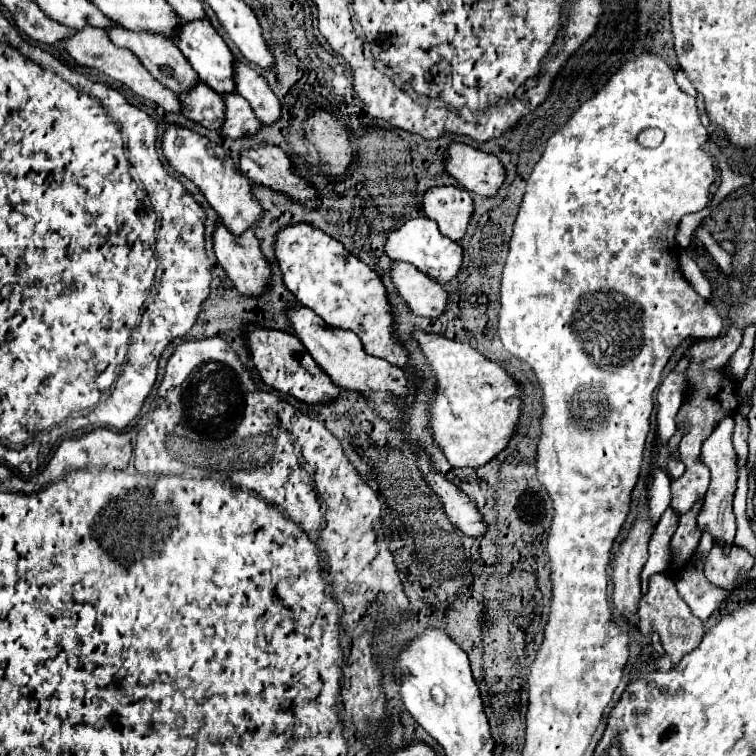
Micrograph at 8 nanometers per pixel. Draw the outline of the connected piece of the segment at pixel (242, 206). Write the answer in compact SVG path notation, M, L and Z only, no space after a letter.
M166 125L164 129L164 137L162 137L162 151L164 157L168 159L168 163L172 165L174 171L178 171L180 175L188 177L206 197L206 201L210 203L210 207L222 217L222 221L228 225L228 229L236 235L240 235L244 229L252 227L260 215L262 215L262 207L258 205L258 201L254 199L252 191L250 191L250 181L248 177L244 177L238 167L234 165L234 161L226 155L226 151L212 143L212 153L208 151L210 141L186 127L180 125Z

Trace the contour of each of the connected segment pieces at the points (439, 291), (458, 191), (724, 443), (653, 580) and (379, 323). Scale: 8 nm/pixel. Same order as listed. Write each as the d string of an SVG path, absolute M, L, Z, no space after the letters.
M392 261L390 277L396 293L414 315L438 317L444 311L448 293L440 283L432 281L426 273L420 273L414 265L408 265L406 261Z
M438 185L422 193L422 211L438 223L442 235L460 241L472 215L470 193L458 185Z
M728 417L718 423L714 433L702 443L700 461L710 469L710 487L702 503L702 511L698 513L698 529L712 535L712 539L720 545L724 545L724 553L730 553L736 537L736 521L732 513L732 499L736 491L736 479L738 479L738 455L732 443L734 433L734 419Z
M654 573L648 579L648 591L646 595L640 599L638 605L638 631L642 635L650 635L650 633L658 633L662 647L666 651L666 655L670 655L672 663L676 665L686 653L690 653L692 649L696 649L704 637L704 625L702 621L690 611L690 607L682 601L682 597L676 591L674 581L666 575L666 573Z
M300 223L286 225L276 233L274 253L282 271L284 285L294 293L294 297L320 315L328 325L354 331L364 351L390 361L392 365L406 367L406 353L392 337L392 315L386 299L386 289L380 277L364 265L358 257L344 249L344 245L320 229Z

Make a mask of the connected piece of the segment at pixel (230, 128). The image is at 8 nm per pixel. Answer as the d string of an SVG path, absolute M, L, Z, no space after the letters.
M222 93L220 95L224 101L224 125L222 125L222 133L238 139L244 135L254 135L260 127L260 121L256 119L250 103L240 97L238 93Z

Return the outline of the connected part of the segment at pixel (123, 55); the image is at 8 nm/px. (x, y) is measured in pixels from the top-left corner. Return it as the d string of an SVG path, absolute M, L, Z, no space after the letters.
M80 29L80 31L76 31L72 37L68 37L68 41L62 41L62 47L68 51L68 55L70 55L78 65L94 67L94 69L106 73L108 77L114 77L116 81L126 83L136 95L158 103L158 105L164 107L166 111L180 113L180 101L178 101L176 93L172 93L170 89L166 89L164 85L160 85L160 83L144 69L144 65L140 63L140 59L138 59L136 55L132 55L128 49L116 47L116 45L108 39L108 35L104 33L104 29Z

